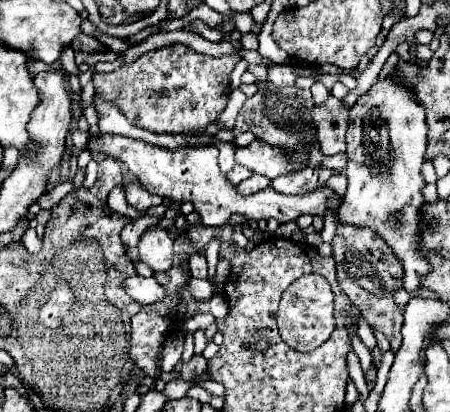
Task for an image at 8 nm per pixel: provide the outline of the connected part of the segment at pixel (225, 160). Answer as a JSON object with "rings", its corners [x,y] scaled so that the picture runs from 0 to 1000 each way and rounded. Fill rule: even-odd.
{"rings":[[[498,345],[498,354],[484,354],[484,364],[489,364],[489,413],[493,413],[498,427],[507,427],[507,417],[511,417],[516,403],[520,403],[516,354],[520,354],[520,350],[511,350],[511,345]]]}

